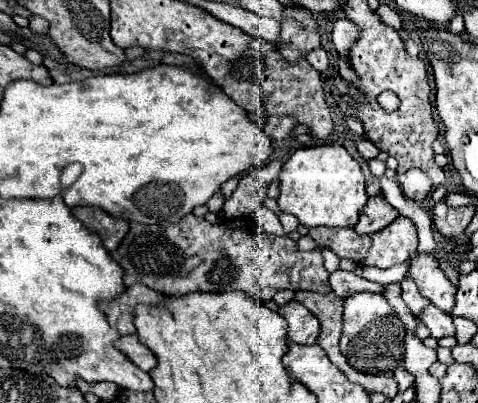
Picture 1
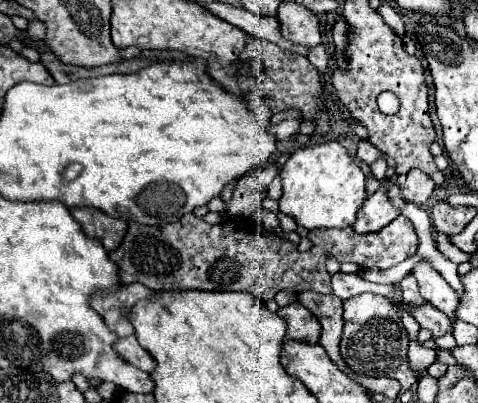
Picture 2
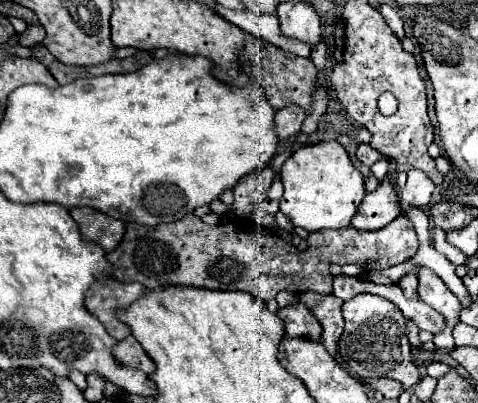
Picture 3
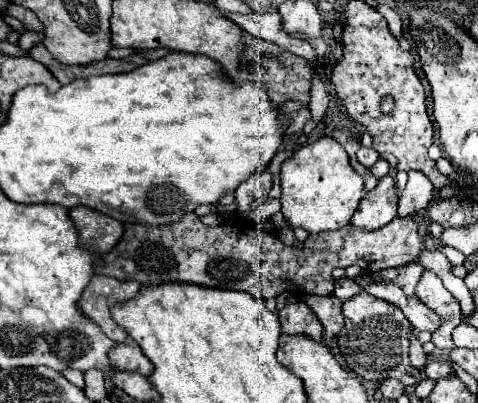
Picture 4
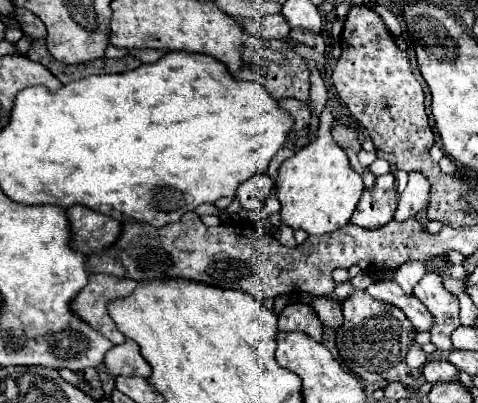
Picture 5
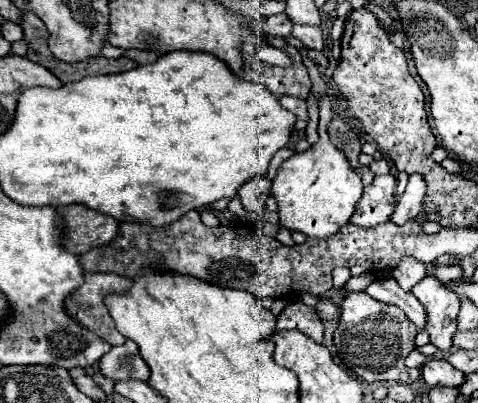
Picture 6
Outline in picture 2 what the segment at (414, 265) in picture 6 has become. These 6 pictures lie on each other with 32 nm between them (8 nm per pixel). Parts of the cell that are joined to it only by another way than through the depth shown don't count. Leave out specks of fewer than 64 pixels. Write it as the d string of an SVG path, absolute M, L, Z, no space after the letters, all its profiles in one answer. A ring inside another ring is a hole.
M408 274L408 276L400 282L400 290L402 290L402 300L404 300L406 304L410 304L410 306L414 306L414 308L426 304L426 300L424 300L424 298L420 296L420 292L418 292L418 284L416 284L416 280L412 278L412 274Z

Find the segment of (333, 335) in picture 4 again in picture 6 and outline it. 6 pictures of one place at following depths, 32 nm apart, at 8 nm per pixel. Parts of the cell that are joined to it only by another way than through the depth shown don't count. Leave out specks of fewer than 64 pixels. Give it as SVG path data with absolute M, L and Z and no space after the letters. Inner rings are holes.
M318 300L314 308L322 316L322 320L338 324L338 320L340 320L340 308L334 302L330 302L330 300Z

